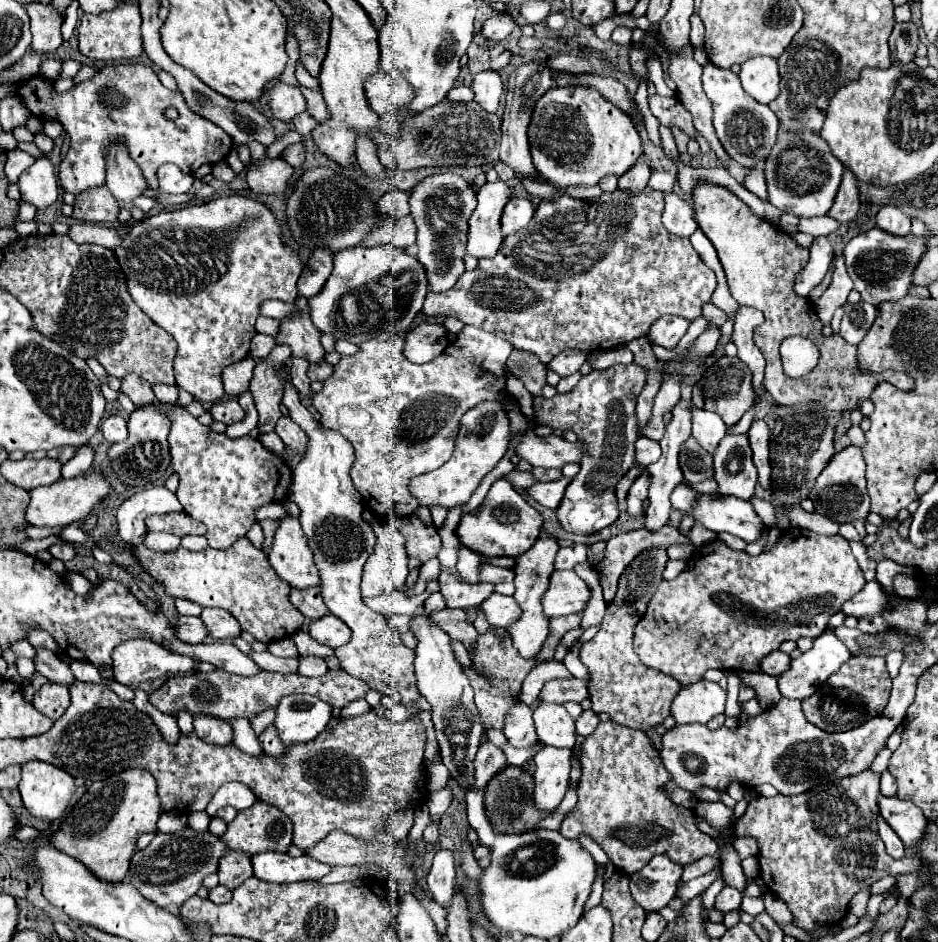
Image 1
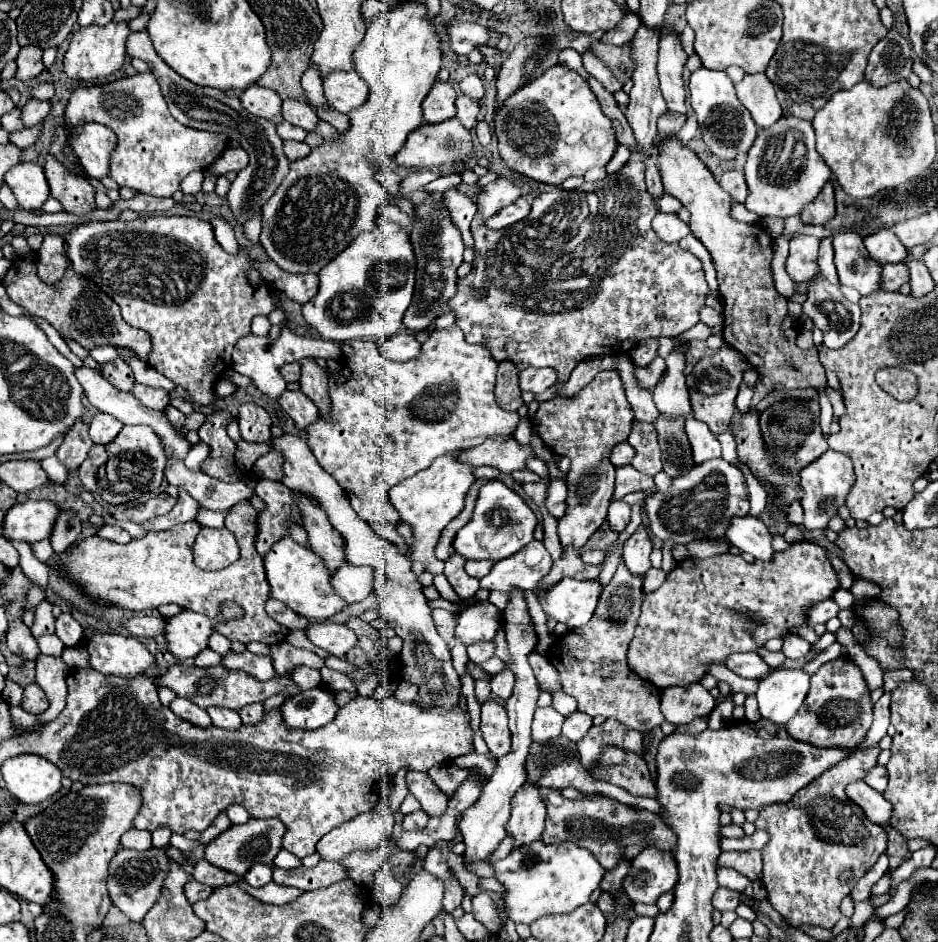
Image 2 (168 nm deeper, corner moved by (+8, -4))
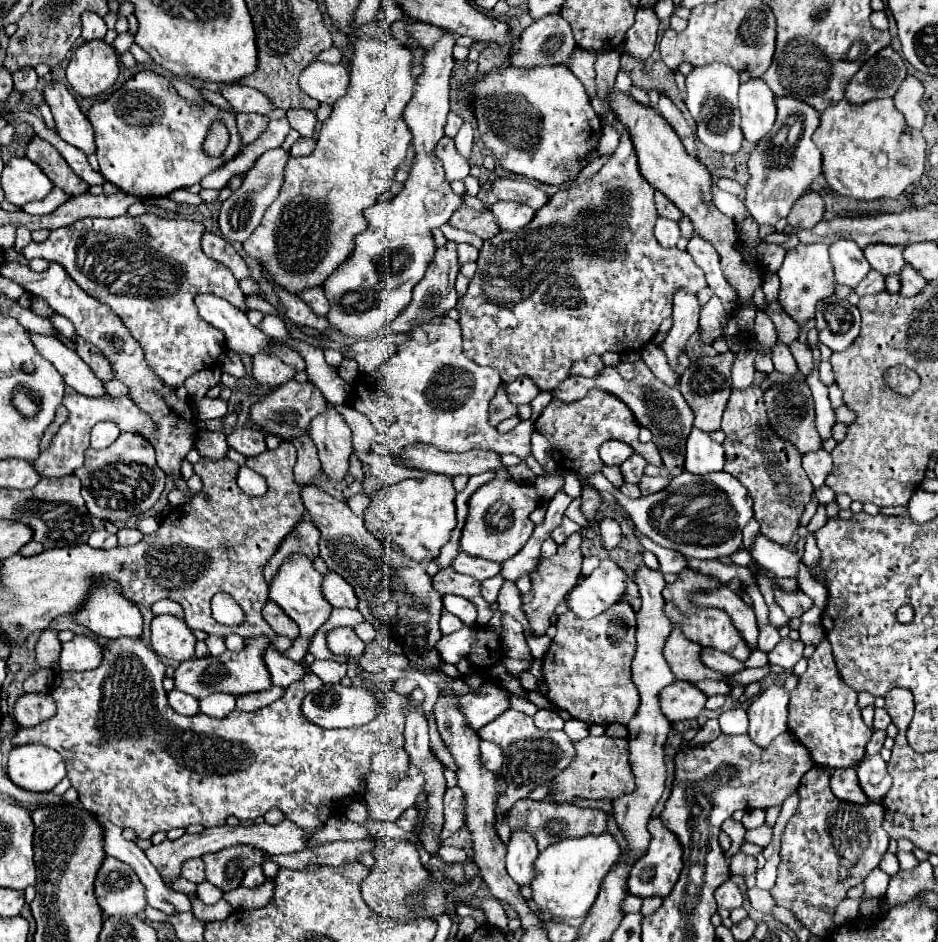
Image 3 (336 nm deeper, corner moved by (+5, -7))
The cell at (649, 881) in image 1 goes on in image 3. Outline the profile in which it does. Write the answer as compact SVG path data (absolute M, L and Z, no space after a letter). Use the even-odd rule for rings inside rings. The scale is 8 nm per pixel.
M652 818L648 822L648 830L652 834L648 852L646 852L644 858L640 858L632 866L630 878L628 878L628 888L630 888L630 894L638 896L638 898L650 898L650 896L662 896L664 898L664 896L668 896L672 892L674 884L680 878L680 872L682 872L682 848L680 848L678 838L666 830L666 826L660 822L660 818Z

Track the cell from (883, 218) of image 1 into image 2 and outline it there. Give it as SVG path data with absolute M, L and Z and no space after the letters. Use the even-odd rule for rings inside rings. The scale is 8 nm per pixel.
M879 231L875 235L867 235L863 243L865 243L865 249L869 251L869 257L875 259L879 265L901 263L907 255L907 249L891 231Z

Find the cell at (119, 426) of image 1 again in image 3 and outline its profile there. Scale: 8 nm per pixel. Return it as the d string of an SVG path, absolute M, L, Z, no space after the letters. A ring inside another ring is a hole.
M98 422L92 428L90 448L108 448L120 436L120 428L114 422Z

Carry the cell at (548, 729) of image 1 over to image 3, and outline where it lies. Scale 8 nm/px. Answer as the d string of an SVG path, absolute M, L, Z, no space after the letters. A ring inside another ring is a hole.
M540 708L534 714L534 724L540 730L562 730L564 728L564 720L554 710L548 710L548 708Z

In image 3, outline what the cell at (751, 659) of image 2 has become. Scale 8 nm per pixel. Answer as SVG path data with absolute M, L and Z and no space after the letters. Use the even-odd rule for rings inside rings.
M710 648L702 650L702 662L706 662L706 666L710 666L712 670L720 670L724 674L736 674L746 668L746 664L742 660L736 660L730 654L710 650Z

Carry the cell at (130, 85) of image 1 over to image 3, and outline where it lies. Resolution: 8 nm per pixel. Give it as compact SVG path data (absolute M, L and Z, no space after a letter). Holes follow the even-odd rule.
M150 70L134 74L106 100L94 102L86 116L96 134L100 174L122 192L138 198L164 198L174 190L190 188L242 150L234 114L218 106L200 108L184 102L172 90L168 78ZM216 120L228 128L230 142L222 156L208 156L202 146Z

